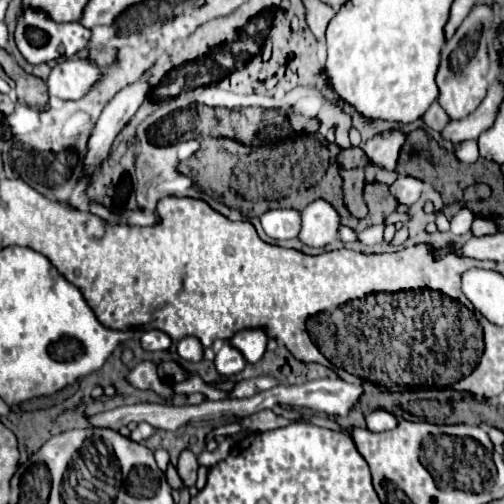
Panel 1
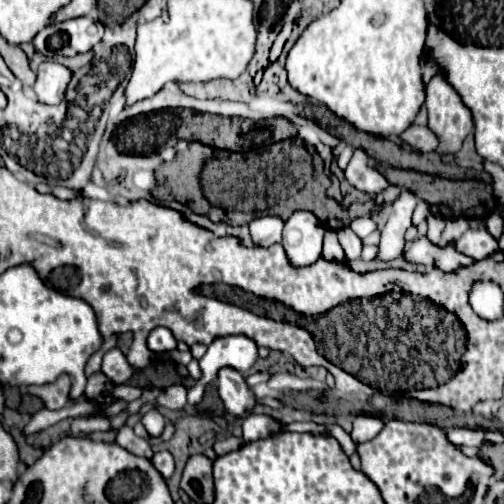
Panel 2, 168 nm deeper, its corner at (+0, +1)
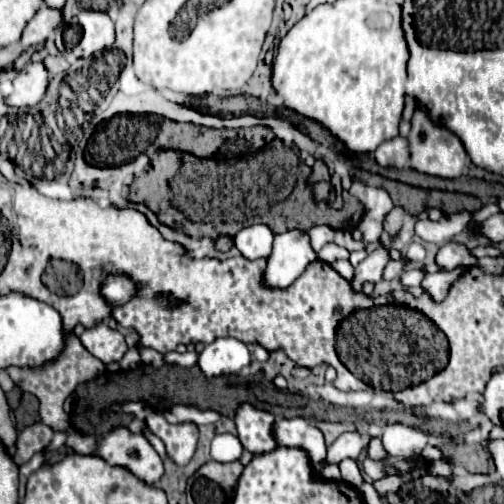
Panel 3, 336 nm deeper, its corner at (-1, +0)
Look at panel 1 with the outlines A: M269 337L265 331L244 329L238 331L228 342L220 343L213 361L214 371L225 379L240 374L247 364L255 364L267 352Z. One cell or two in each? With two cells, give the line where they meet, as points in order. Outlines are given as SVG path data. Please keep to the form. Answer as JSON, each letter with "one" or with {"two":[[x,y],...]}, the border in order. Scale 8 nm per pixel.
{"A":{"two":[[228,342],[240,353],[247,363]]}}

